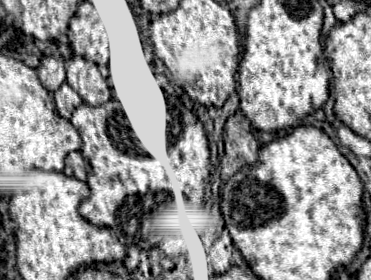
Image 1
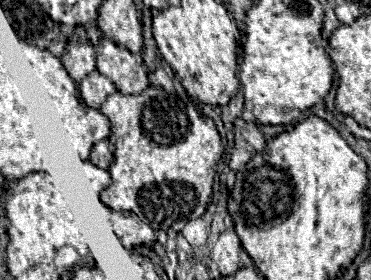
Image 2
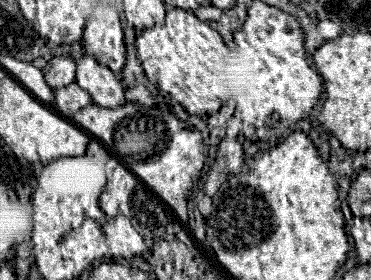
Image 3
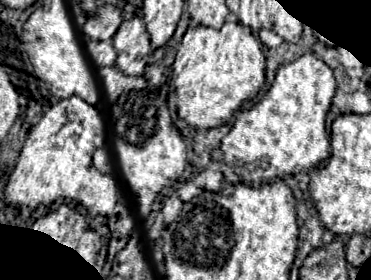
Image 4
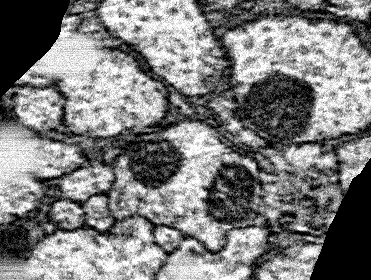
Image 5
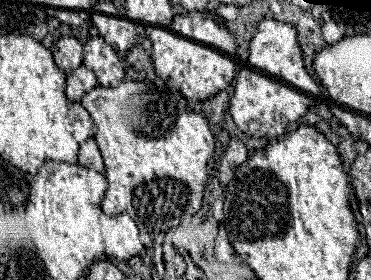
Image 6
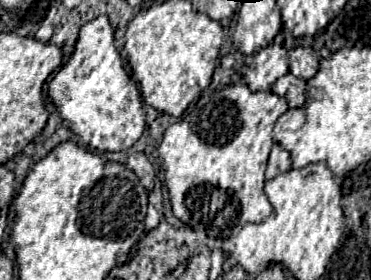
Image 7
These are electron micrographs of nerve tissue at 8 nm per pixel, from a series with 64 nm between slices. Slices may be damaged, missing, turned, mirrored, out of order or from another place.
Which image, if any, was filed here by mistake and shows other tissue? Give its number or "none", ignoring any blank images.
none

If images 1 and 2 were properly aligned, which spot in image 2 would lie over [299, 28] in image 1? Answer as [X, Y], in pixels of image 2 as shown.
[299, 26]

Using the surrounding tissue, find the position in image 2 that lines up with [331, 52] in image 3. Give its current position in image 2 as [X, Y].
[347, 38]

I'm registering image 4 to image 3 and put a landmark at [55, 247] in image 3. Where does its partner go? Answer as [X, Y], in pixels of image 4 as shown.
[31, 169]

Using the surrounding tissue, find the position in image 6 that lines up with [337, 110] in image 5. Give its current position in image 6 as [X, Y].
[279, 261]

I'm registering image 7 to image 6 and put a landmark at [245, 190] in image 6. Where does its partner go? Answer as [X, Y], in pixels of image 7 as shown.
[125, 190]

